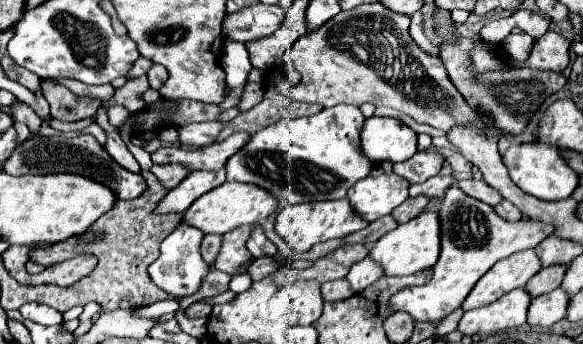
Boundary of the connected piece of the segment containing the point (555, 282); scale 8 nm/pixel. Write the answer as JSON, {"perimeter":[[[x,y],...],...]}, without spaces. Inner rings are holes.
{"perimeter":[[[561,264],[541,268],[541,270],[527,282],[527,292],[529,292],[531,296],[541,296],[541,294],[547,294],[547,292],[555,290],[557,286],[561,286],[561,280],[563,280],[565,270],[567,270],[567,266],[561,266]]]}

